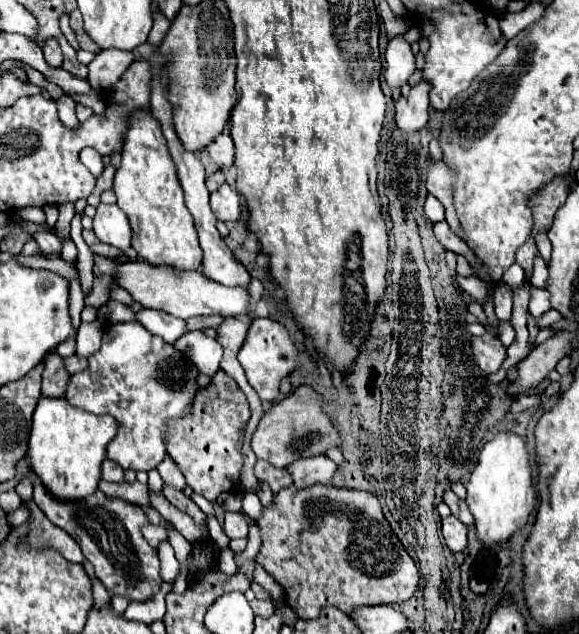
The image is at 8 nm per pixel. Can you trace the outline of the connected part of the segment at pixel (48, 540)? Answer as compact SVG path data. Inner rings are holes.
M34 501L24 503L30 511L32 511L32 519L30 519L30 533L27 534L27 541L30 546L40 548L54 547L58 549L68 561L72 563L80 563L84 565L86 557L84 553L80 553L80 547L76 545L76 541L72 537L68 537L68 533L60 531L56 525L52 525L48 521L48 517L38 509L38 505Z

